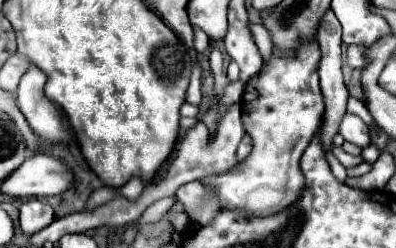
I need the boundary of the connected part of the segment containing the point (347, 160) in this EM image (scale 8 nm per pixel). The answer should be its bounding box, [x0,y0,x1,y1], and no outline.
[331,146,363,166]

